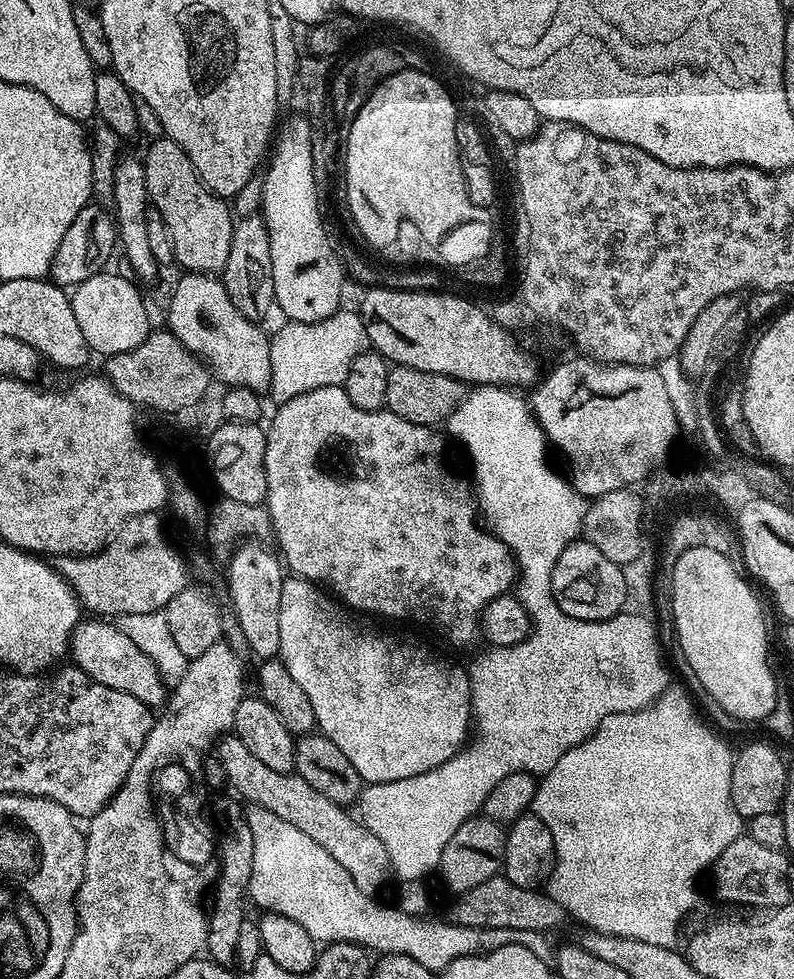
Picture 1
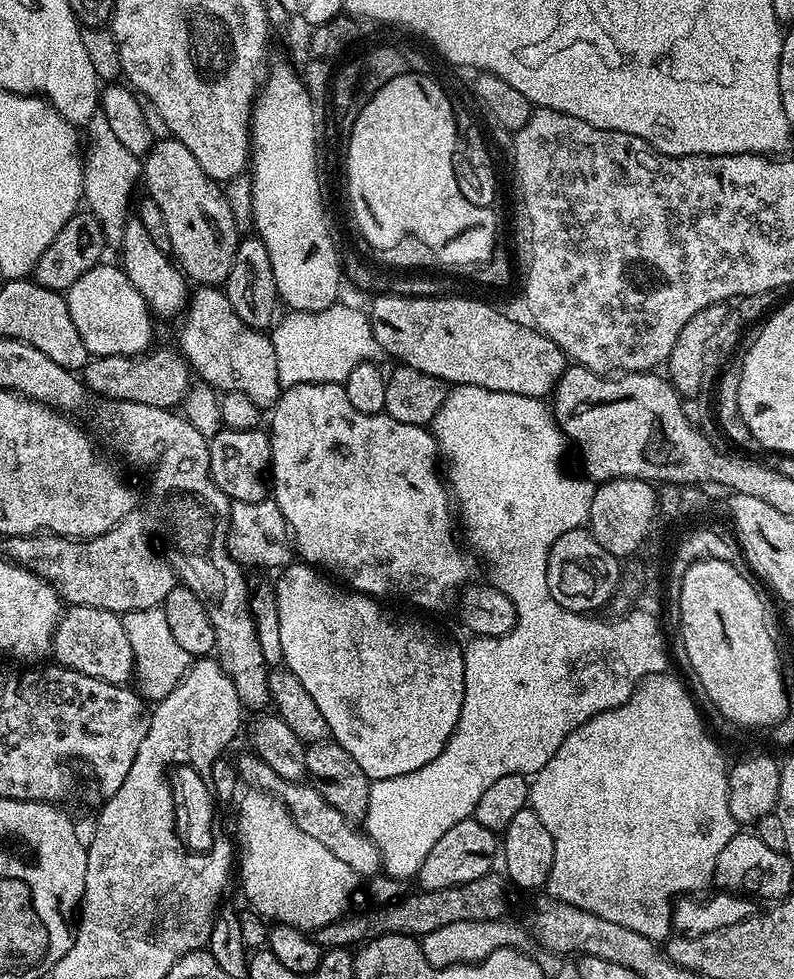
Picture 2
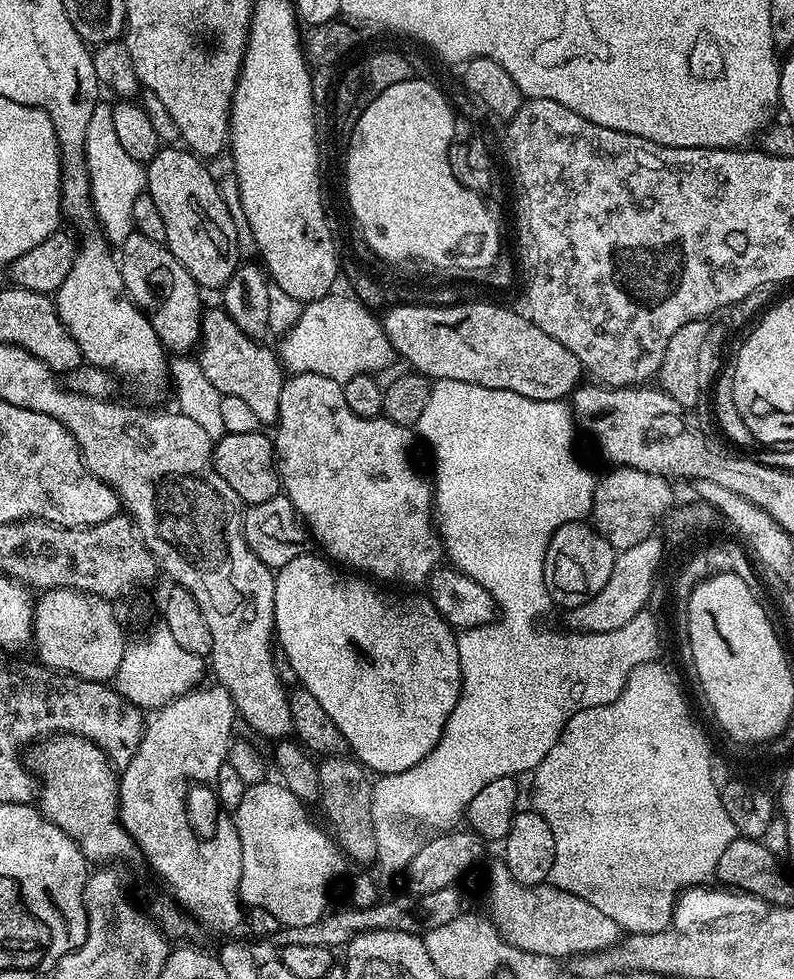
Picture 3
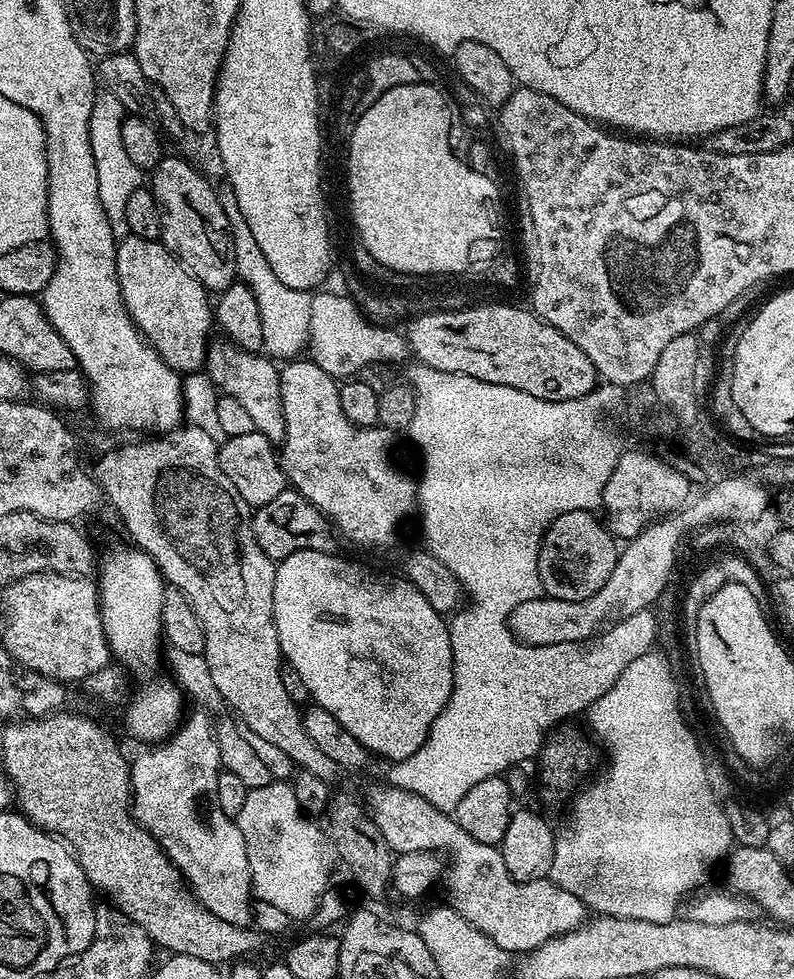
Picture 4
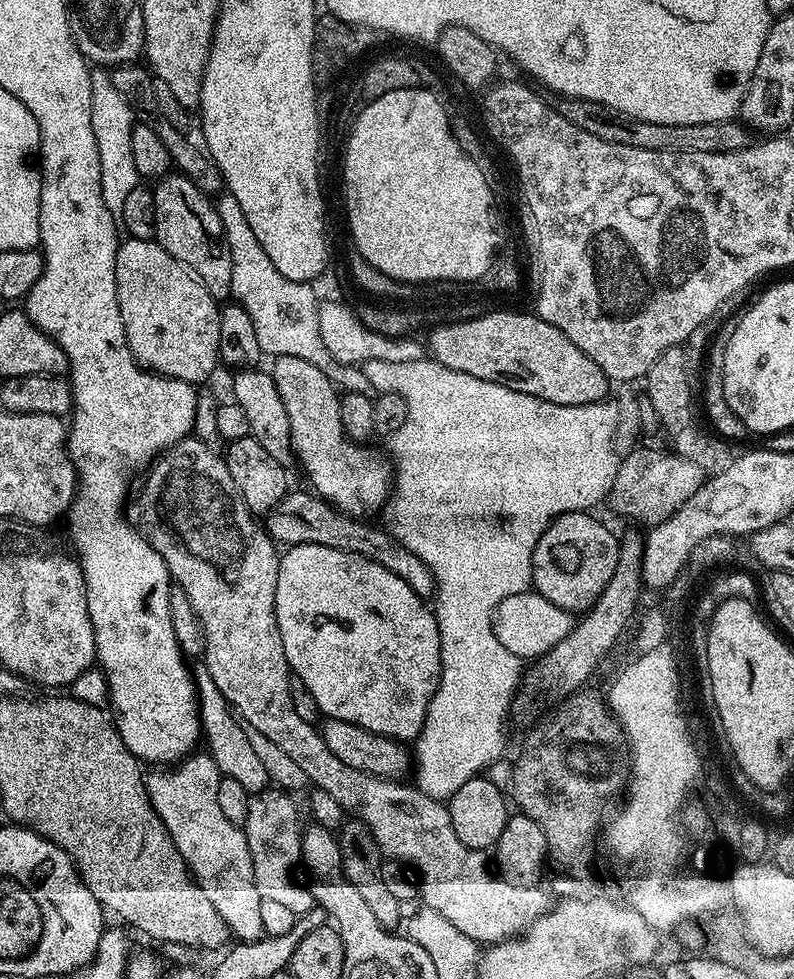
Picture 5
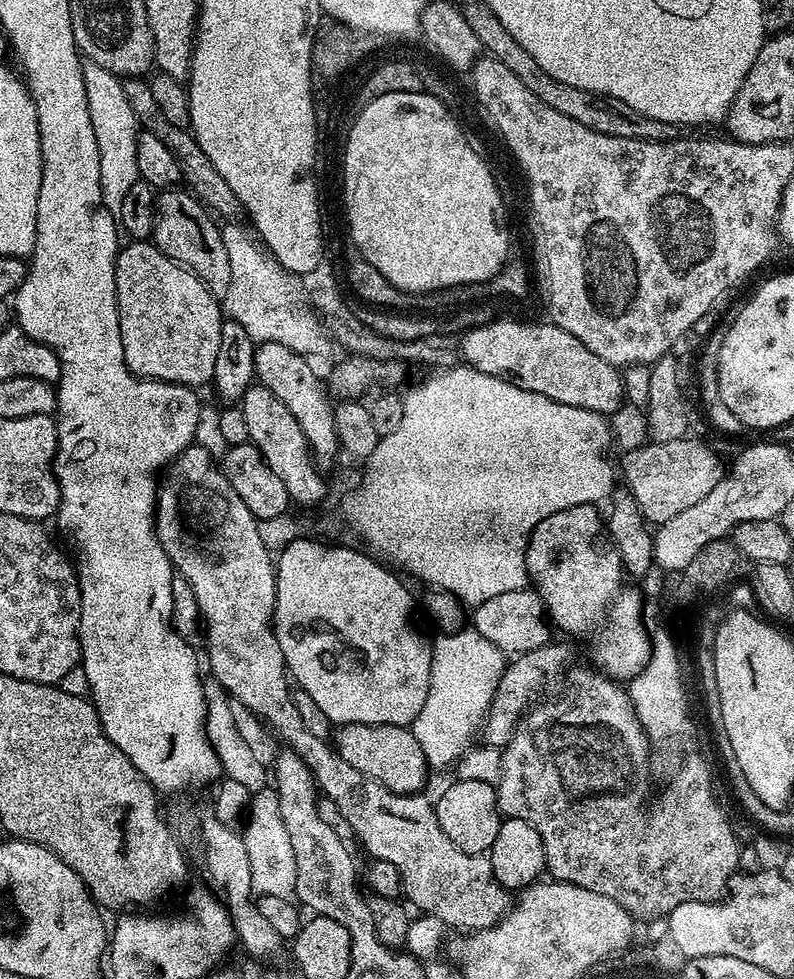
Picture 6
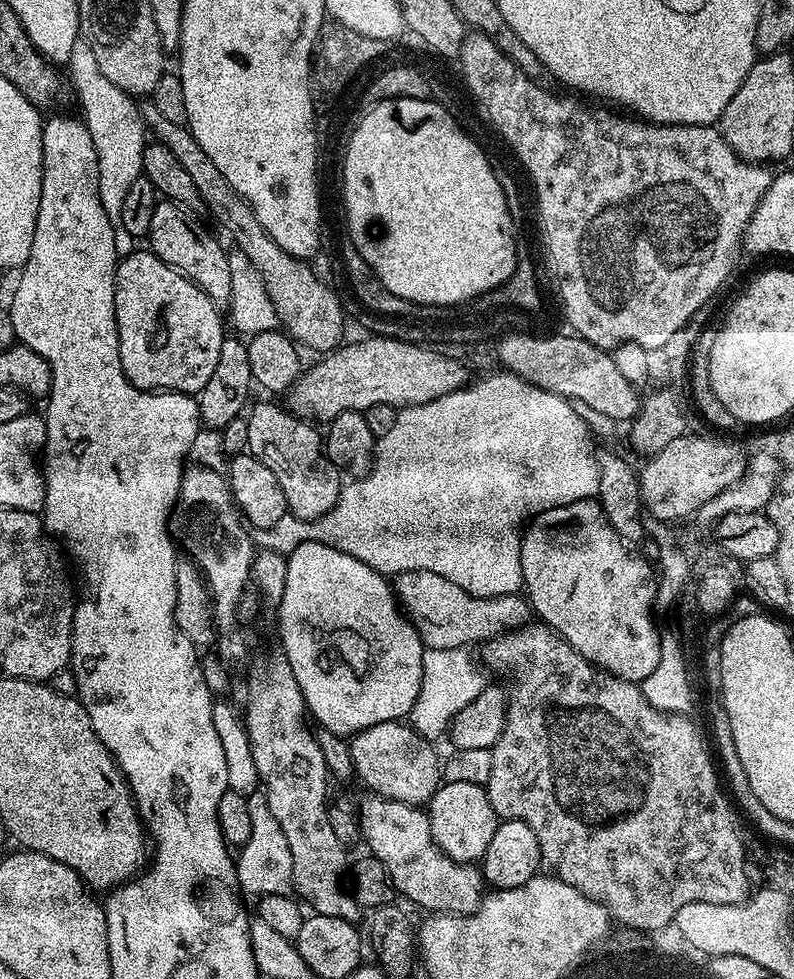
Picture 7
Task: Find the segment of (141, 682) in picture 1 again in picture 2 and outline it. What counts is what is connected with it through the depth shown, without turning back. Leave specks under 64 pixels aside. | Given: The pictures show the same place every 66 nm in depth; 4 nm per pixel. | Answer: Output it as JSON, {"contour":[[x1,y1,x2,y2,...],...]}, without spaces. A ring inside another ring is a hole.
{"contour":[[85,604,69,607,61,615,52,639,51,655,56,656,57,665,111,684,127,685,136,667,134,640,123,619,110,610,98,610]]}

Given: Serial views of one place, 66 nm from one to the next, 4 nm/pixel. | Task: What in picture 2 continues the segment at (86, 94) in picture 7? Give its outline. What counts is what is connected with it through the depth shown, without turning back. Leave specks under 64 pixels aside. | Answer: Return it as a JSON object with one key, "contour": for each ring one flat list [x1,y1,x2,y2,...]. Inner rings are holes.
{"contour":[[98,110,94,113,86,126,86,132,88,132,88,144,86,140,86,147,82,152,84,162,84,194,82,200,87,211,98,218,98,222,102,226,105,245,109,249,116,250,119,249,122,238,126,234,126,226,130,219,128,207,132,204,132,191,135,190,136,184,138,188,142,180,142,160,141,157,130,154,130,150,126,150,126,146,122,146,122,141,114,135,112,127,107,124,104,112]]}

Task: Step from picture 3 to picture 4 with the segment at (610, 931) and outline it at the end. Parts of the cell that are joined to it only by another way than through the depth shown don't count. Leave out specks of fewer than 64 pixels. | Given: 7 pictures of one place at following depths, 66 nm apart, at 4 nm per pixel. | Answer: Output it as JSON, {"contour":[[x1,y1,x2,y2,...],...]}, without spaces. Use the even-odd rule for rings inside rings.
{"contour":[[387,782,381,784,381,788,376,784,369,786,366,807,371,812,378,830,382,830,382,838,388,843,388,847,396,854,426,850,443,854,445,857,452,856,452,861,450,859,447,861,442,873,442,888,444,884,444,892,448,895,449,900,447,903,453,912,465,919,470,926,482,930,482,934,486,934,486,938,493,940,499,951,509,954,515,954,515,952,527,954,555,936,572,932,585,923,585,906,578,897,570,894,570,890,562,890,562,886,558,886,547,878,534,882,518,882,514,878,510,878,510,874,506,870,506,862,502,862,502,854,497,845,483,844,470,838,470,834,466,834,466,830,462,830,462,826,458,826,455,818,449,813,443,812,442,809,436,808,430,802,426,802,421,796,413,792,406,792,401,788,394,788]]}

